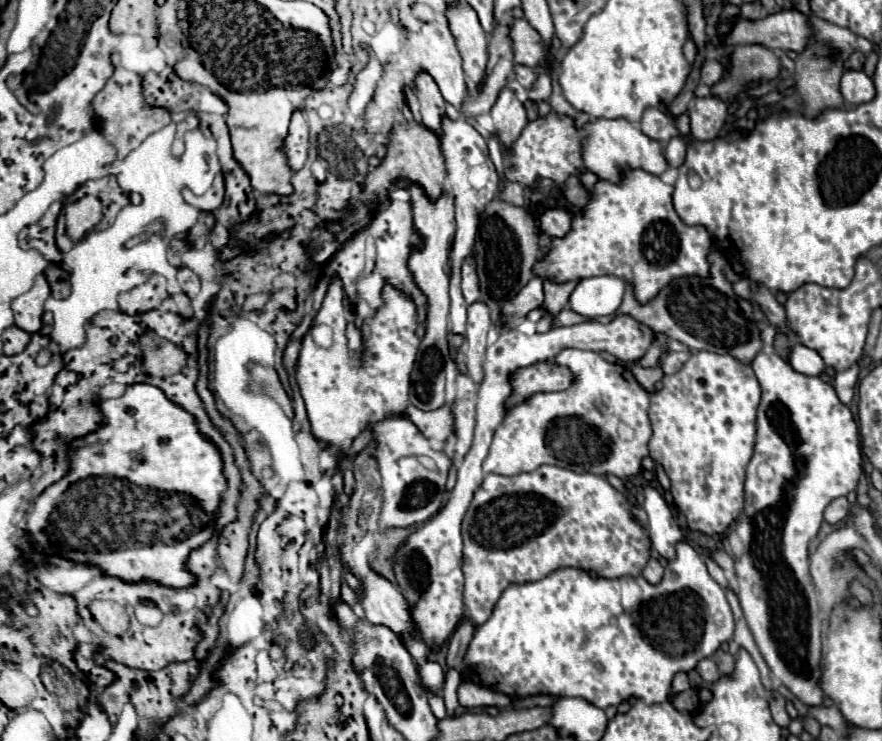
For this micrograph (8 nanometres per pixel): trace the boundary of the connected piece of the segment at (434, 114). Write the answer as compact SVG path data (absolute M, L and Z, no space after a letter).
M419 71L415 75L415 93L421 103L421 117L433 133L441 133L441 117L445 115L445 99L439 93L433 77L427 71Z

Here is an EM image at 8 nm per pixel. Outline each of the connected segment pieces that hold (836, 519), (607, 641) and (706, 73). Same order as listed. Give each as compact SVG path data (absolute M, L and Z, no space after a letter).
M839 497L839 499L835 499L835 501L831 501L831 503L827 505L827 509L825 509L825 513L823 513L823 519L825 519L827 523L831 523L831 525L837 525L837 523L841 523L847 515L849 515L849 503L847 503L845 497Z
M677 541L675 559L667 561L665 575L657 585L651 585L641 575L633 579L643 591L643 601L633 613L621 607L621 581L593 579L579 569L557 569L541 581L509 585L491 617L475 629L473 641L469 643L465 665L473 671L473 679L511 699L541 693L581 697L599 709L607 709L609 705L619 707L629 697L643 699L649 705L667 701L675 673L695 669L701 659L711 657L721 643L731 639L735 623L725 591L711 579L703 559L685 541Z
M707 59L701 67L701 81L711 87L721 79L721 73L723 73L723 65L717 59Z

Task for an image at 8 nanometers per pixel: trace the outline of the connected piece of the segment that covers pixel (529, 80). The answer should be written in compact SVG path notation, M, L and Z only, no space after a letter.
M515 65L513 67L513 75L515 75L515 79L525 89L529 89L529 85L533 85L533 71L531 71L531 67L527 67L527 65Z

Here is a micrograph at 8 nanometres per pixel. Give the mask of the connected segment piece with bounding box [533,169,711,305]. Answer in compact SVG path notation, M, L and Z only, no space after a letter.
M643 169L625 171L617 183L599 179L593 191L587 195L585 207L571 219L571 229L565 237L551 237L549 251L543 259L537 259L533 273L541 279L553 283L581 281L595 275L615 275L623 279L637 299L645 305L653 301L663 287L667 287L677 277L709 277L711 263L707 259L711 245L711 235L701 225L685 225L673 209L673 185L663 183L659 177L645 173Z

